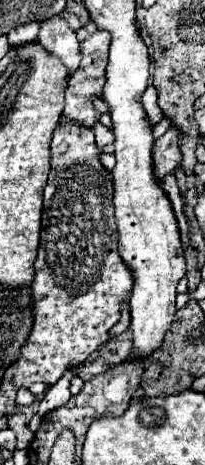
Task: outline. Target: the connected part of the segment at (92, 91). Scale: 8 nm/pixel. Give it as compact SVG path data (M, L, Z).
M95 31L91 37L87 37L81 43L81 65L71 75L69 85L65 89L65 111L63 111L63 115L79 121L85 127L91 127L99 119L99 113L91 105L91 95L101 97L101 89L103 89L103 83L105 83L105 65L107 65L109 41L111 41L111 35L107 31Z

